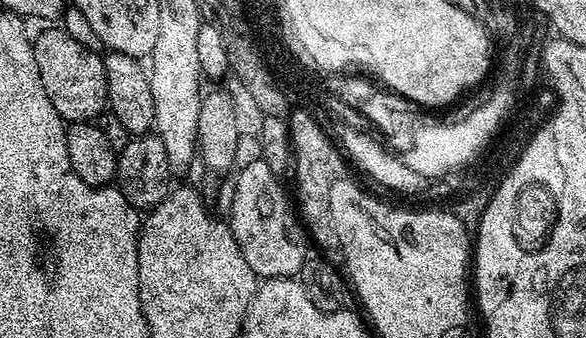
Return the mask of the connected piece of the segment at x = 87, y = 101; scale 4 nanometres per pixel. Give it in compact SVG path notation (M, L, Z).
M47 26L43 33L34 37L35 57L37 68L41 70L41 86L45 86L45 94L49 94L49 102L61 114L65 122L91 122L96 119L99 111L104 111L107 104L107 79L105 78L105 66L103 56L94 48L86 48L77 38L73 38L62 26Z

